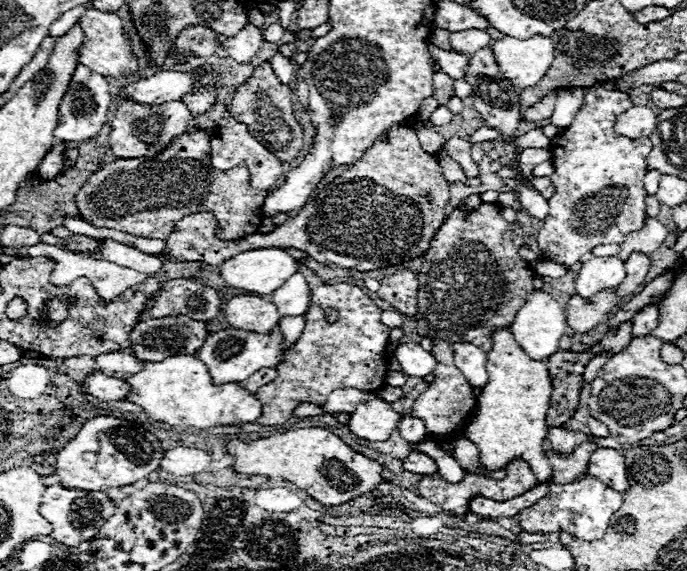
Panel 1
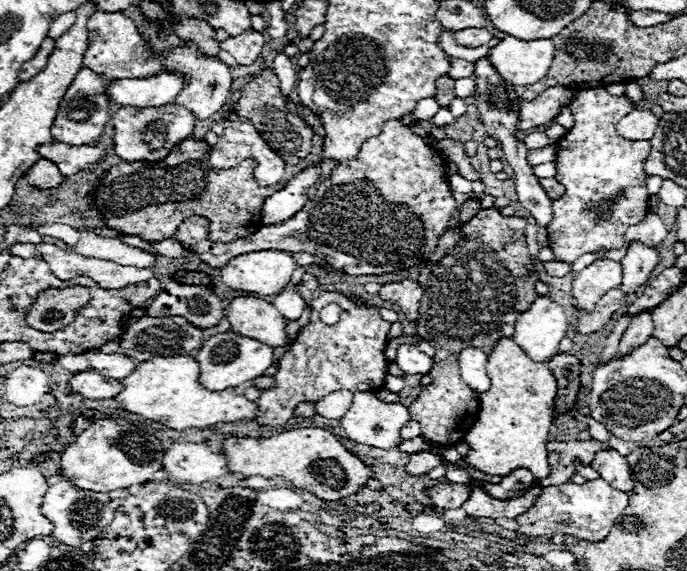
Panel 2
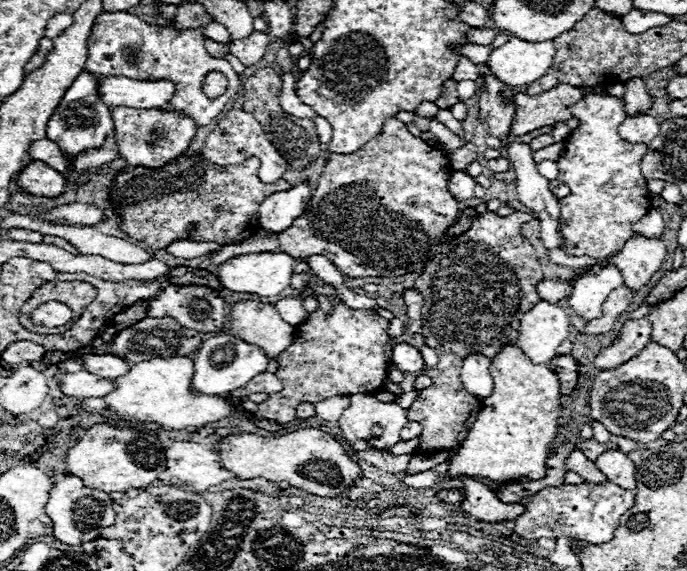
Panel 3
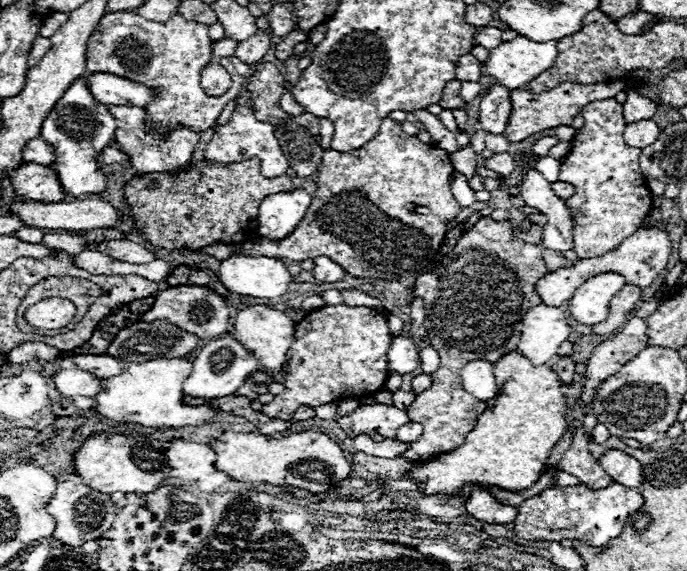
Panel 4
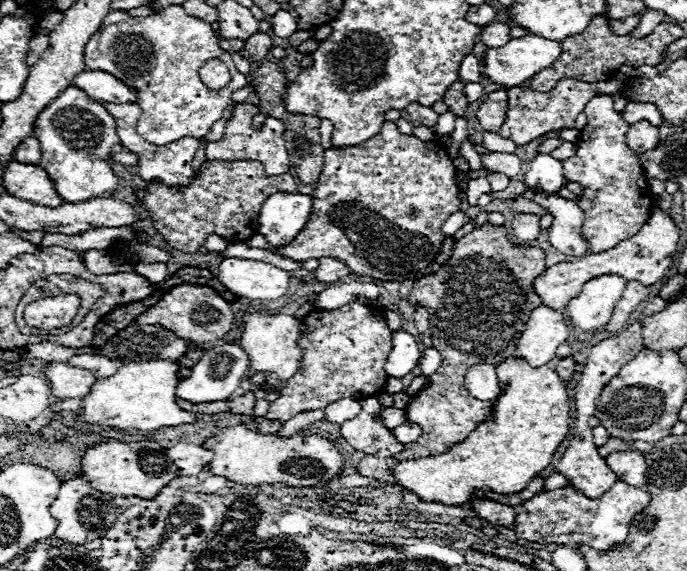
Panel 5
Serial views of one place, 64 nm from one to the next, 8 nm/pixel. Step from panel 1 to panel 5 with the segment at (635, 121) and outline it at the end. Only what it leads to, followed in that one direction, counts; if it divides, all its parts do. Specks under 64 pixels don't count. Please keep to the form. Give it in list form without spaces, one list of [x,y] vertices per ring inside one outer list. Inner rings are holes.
[[[642,120],[642,122],[630,124],[626,140],[628,140],[628,148],[632,152],[644,154],[644,152],[656,148],[656,144],[660,142],[660,136],[658,136],[658,128],[656,126],[652,126],[650,122]]]

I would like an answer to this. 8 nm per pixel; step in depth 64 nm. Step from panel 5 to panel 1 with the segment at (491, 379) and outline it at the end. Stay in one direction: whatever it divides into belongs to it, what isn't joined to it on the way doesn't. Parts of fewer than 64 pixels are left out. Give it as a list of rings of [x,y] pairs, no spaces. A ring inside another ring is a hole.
[[[454,344],[454,360],[464,378],[472,384],[472,388],[484,388],[488,382],[488,372],[484,370],[486,354],[474,344]]]

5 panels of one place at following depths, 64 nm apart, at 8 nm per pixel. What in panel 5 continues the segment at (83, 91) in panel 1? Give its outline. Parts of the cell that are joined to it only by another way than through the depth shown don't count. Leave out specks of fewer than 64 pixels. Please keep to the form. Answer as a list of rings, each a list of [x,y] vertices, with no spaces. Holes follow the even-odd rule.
[[[68,86],[34,122],[34,138],[40,140],[42,160],[36,164],[48,172],[54,190],[64,202],[84,202],[110,196],[118,188],[118,176],[112,170],[112,152],[120,146],[116,120],[108,110],[76,86]]]

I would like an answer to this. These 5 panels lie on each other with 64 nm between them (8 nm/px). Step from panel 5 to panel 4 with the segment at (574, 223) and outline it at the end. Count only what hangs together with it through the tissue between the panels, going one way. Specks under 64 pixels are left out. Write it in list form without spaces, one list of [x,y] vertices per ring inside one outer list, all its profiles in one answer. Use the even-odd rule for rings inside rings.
[[[528,168],[524,174],[520,194],[528,206],[534,206],[540,210],[540,214],[548,216],[548,224],[542,232],[544,246],[556,252],[574,250],[574,218],[570,216],[572,210],[552,192],[550,184],[536,170]]]

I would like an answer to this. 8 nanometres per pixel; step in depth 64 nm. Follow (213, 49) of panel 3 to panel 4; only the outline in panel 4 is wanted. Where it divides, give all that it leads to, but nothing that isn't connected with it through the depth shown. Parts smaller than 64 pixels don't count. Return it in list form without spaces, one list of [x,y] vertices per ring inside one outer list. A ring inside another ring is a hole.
[[[224,38],[216,41],[216,44],[212,46],[212,48],[214,48],[214,58],[222,58],[222,56],[234,56],[236,44],[238,44],[238,42],[230,38]]]

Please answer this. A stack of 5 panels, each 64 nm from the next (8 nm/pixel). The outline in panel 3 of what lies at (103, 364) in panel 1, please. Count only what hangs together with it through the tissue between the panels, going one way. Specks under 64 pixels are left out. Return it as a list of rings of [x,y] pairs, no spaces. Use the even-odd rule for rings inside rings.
[[[84,354],[82,364],[84,370],[96,372],[98,376],[104,376],[108,380],[124,376],[130,370],[130,364],[114,354]]]

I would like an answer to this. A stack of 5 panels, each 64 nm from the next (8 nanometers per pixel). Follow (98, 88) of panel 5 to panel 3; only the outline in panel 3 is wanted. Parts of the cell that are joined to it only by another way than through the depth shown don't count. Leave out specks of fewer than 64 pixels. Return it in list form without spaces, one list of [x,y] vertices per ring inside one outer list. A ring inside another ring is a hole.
[[[100,76],[100,100],[108,106],[160,108],[174,94],[174,82],[132,80],[126,76]]]

